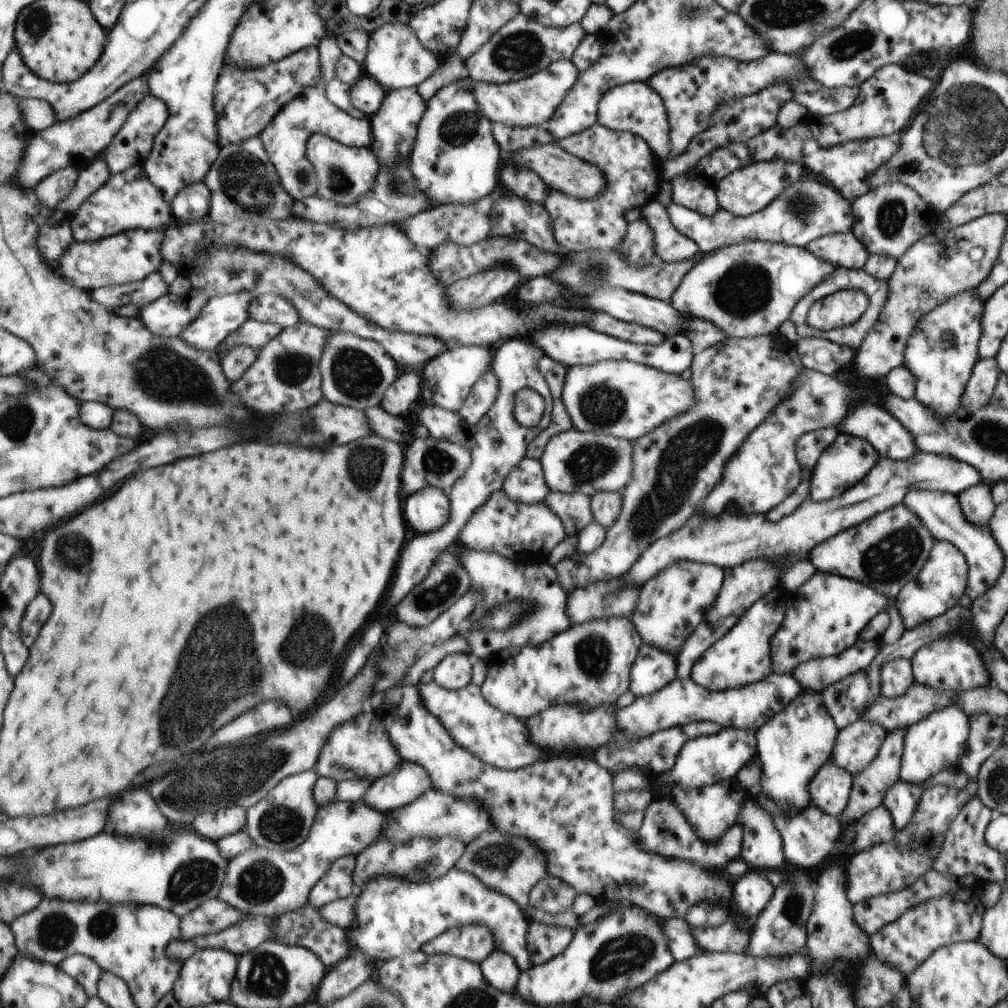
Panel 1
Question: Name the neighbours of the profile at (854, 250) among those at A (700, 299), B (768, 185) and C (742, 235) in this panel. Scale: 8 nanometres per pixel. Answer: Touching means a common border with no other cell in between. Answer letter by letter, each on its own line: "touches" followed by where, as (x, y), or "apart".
A: touches (818, 258)
B: apart
C: touches (825, 234)

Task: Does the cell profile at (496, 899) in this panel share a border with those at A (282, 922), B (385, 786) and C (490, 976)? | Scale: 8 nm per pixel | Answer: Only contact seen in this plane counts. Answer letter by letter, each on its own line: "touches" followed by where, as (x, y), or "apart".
A: touches (348, 940)
B: apart
C: touches (511, 956)

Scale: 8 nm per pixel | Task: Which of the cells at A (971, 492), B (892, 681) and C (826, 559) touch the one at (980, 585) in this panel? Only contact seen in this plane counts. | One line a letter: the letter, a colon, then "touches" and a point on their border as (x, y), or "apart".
A: touches (964, 516)
B: apart
C: touches (919, 520)

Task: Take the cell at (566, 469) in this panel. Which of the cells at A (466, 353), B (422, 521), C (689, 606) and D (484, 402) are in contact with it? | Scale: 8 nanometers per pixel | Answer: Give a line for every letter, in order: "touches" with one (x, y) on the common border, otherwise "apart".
A: apart
B: apart
C: apart
D: apart

